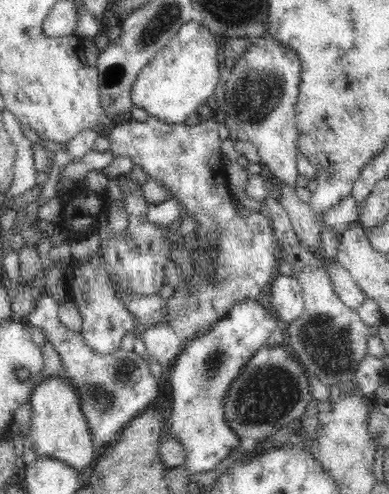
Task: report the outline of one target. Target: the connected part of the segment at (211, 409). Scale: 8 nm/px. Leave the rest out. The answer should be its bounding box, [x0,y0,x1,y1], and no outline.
[166,300,282,476]

